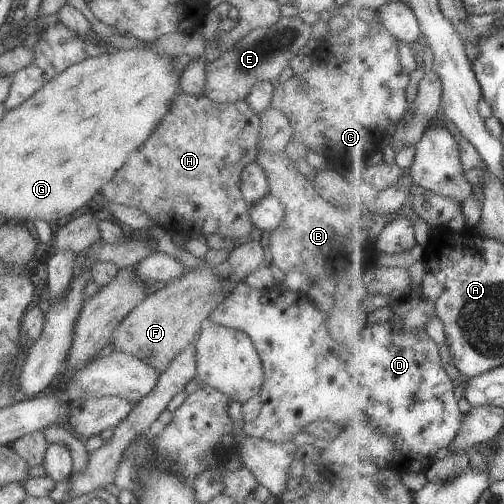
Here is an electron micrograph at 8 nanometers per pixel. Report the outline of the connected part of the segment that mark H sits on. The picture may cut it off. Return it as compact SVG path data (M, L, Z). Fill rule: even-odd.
M181 91L171 100L167 114L163 116L163 119L156 125L156 128L151 134L149 134L147 140L143 142L143 145L141 145L140 148L137 148L134 152L129 154L127 161L125 161L123 166L116 171L116 174L111 178L111 181L108 181L107 184L100 189L100 194L102 195L102 198L105 198L105 201L108 201L109 203L134 207L135 209L142 211L154 221L154 224L157 224L157 226L162 229L183 231L187 235L193 234L203 237L209 234L215 234L240 243L254 228L253 224L250 222L250 217L248 216L248 206L239 194L240 173L245 165L256 163L259 130L260 118L254 114L253 110L251 110L245 102L239 100L235 103L215 103L208 100L204 95L195 97L184 94Z

